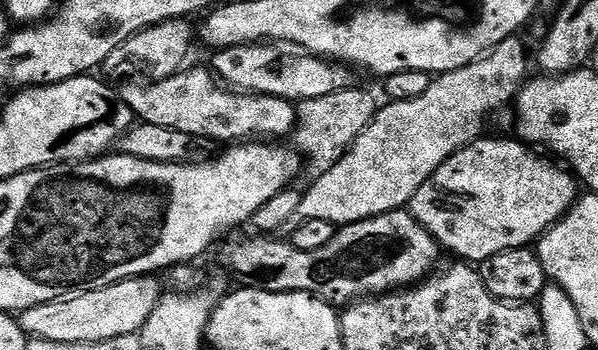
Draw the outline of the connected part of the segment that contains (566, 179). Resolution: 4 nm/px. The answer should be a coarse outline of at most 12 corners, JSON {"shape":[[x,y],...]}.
{"shape":[[516,138],[451,154],[407,205],[446,253],[530,247],[579,199]]}

